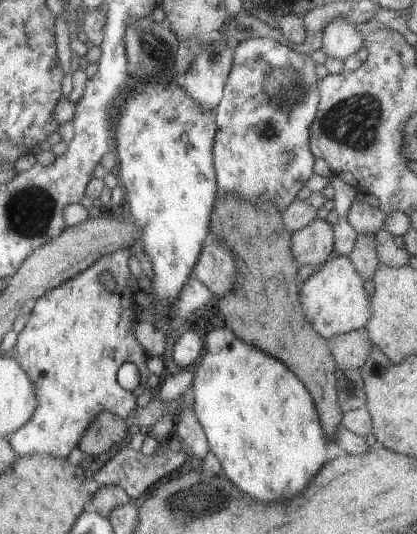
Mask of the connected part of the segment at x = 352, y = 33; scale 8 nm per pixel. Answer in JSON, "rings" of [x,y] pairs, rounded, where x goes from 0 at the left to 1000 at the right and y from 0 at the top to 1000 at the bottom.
{"rings":[[[803,34],[799,41],[789,41],[772,60],[770,77],[765,90],[784,107],[820,114],[861,97],[873,84],[871,64],[856,56],[856,47],[832,34]]]}

